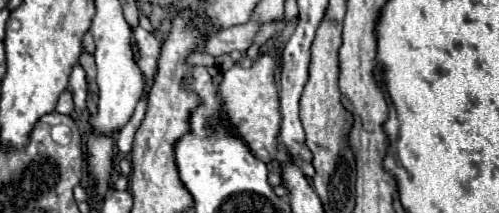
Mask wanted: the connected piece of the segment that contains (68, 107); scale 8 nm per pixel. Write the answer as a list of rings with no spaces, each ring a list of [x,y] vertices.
[[[63,91],[61,93],[55,111],[63,113],[63,115],[73,115],[73,95],[71,95],[71,91]]]

